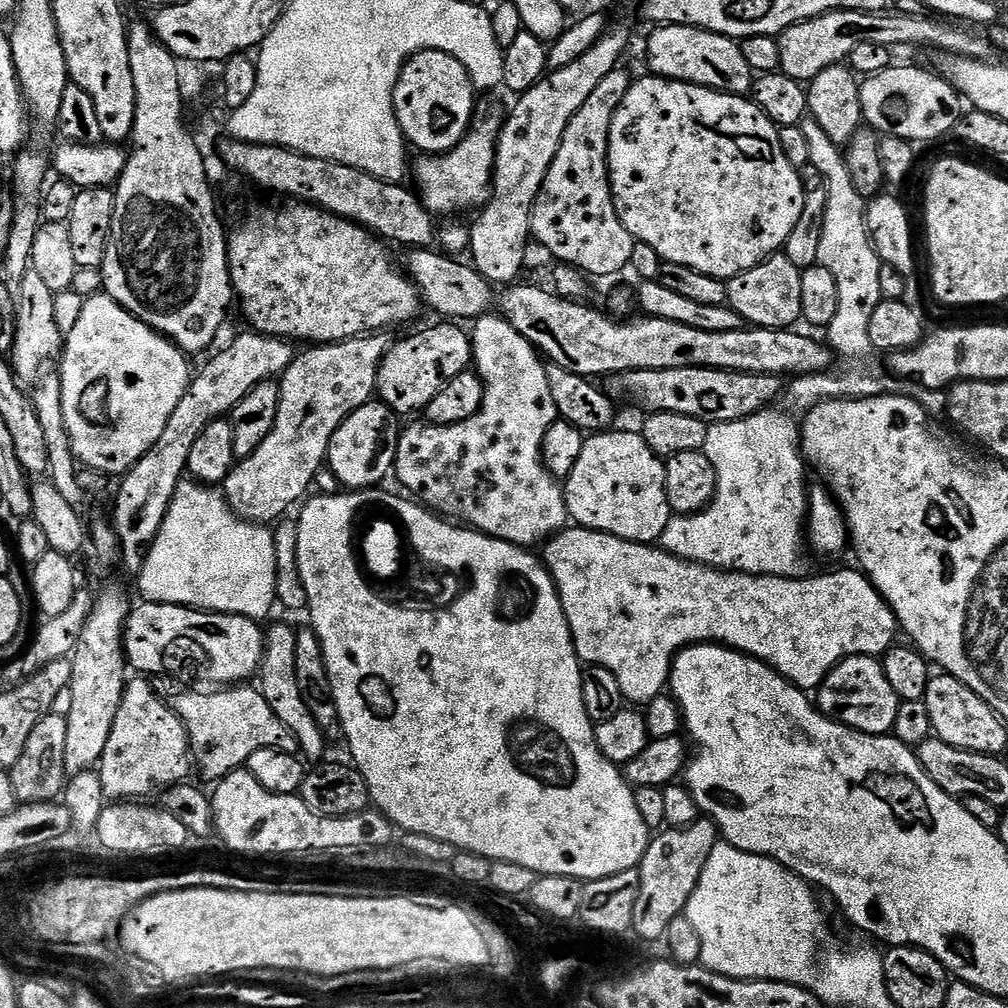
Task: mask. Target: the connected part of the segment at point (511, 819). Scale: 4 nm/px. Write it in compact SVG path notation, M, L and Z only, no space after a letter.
M359 490L339 491L333 496L313 495L299 509L300 516L296 520L297 570L308 595L307 611L312 612L310 627L322 646L334 702L338 706L342 736L345 741L348 739L348 748L352 751L351 763L362 774L362 778L366 778L371 803L401 833L413 832L419 836L434 838L459 851L484 855L493 862L514 862L518 866L526 866L540 876L569 876L587 882L610 878L614 874L636 868L648 849L650 829L646 822L642 822L642 814L638 814L636 793L632 785L624 779L623 771L606 759L596 741L596 729L592 719L588 717L586 702L582 698L582 661L572 641L572 631L566 622L560 595L556 593L556 583L548 569L537 557L535 560L531 556L531 551L521 548L519 544L496 540L467 526L457 526L450 522L450 532L446 538L448 544L444 546L444 550L440 550L440 558L436 558L434 554L428 556L431 560L441 560L448 564L448 568L456 568L456 572L468 572L474 585L472 592L463 596L460 604L452 608L452 612L440 612L440 616L416 616L416 612L404 612L398 606L390 606L388 600L382 599L366 579L361 565L354 562L352 515L360 506L362 494Z

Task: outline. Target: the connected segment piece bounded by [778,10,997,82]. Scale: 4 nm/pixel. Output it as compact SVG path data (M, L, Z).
M858 10L827 12L818 18L791 24L785 32L780 33L780 71L795 80L810 82L818 78L822 70L830 70L830 66L845 63L861 42L875 42L877 46L886 46L893 50L899 50L903 44L913 44L916 48L936 47L936 50L955 52L957 56L991 61L997 55L996 47L989 42L987 35L975 36L972 32L975 31L959 23L949 22L944 18L933 18L928 14L866 14Z

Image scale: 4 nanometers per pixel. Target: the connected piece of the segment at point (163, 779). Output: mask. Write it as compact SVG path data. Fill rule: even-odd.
M148 678L129 679L124 685L118 714L114 714L114 726L110 739L98 765L100 781L105 797L112 802L128 802L133 798L148 798L151 792L185 783L194 772L192 749L188 746L186 726L158 698Z

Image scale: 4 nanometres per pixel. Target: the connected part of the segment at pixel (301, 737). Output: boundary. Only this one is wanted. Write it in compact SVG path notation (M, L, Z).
M271 624L267 625L269 628L264 632L264 657L258 669L258 687L266 702L270 702L270 710L278 714L282 726L286 726L288 733L296 740L296 748L309 761L310 759L316 760L312 762L323 761L326 737L318 722L314 722L314 714L310 714L310 706L306 706L306 702L302 699L302 690L298 690L298 674L294 670L296 647L298 647L297 629L291 628L288 624Z

